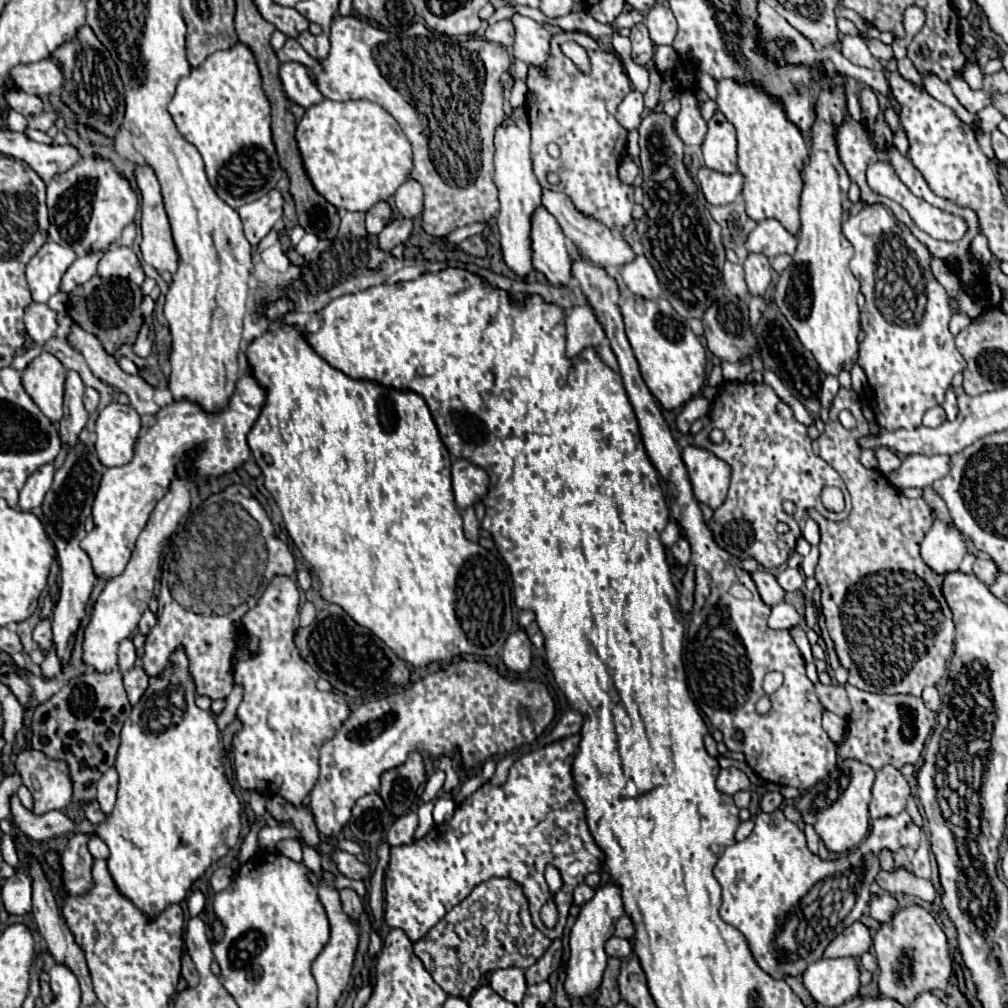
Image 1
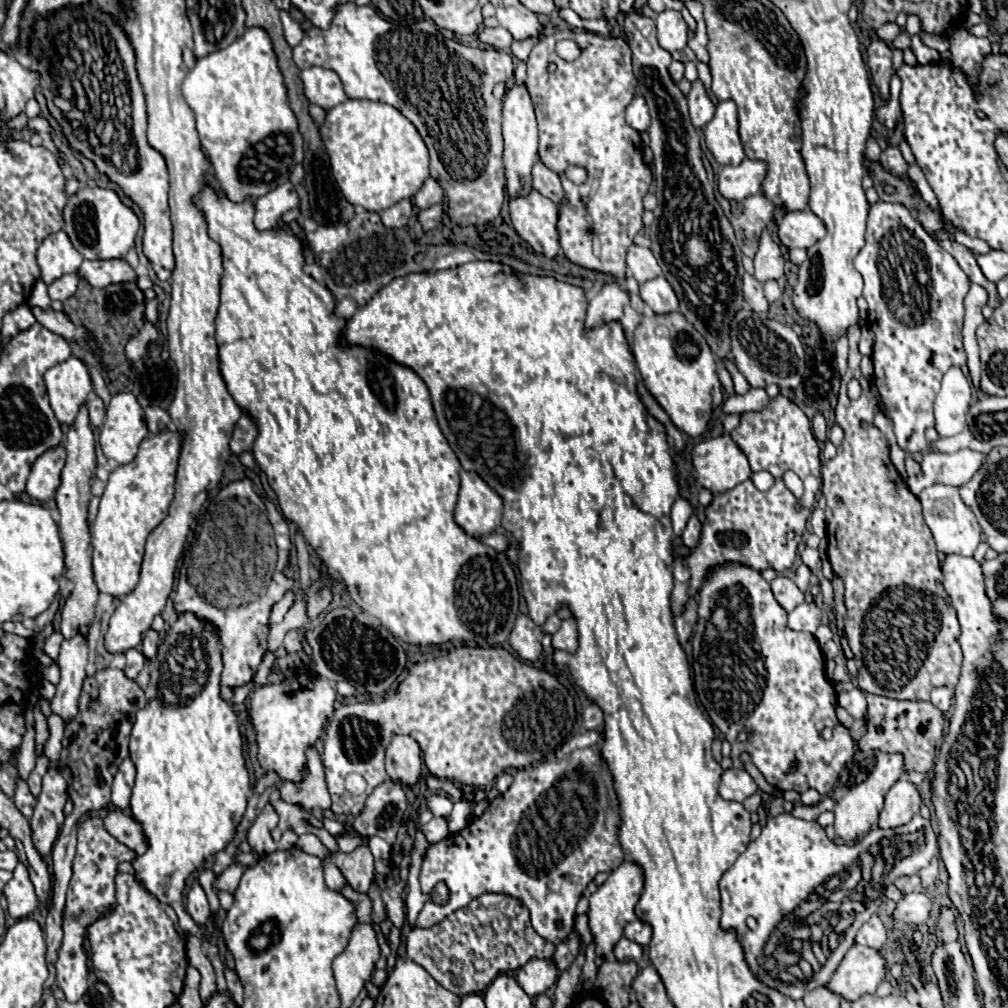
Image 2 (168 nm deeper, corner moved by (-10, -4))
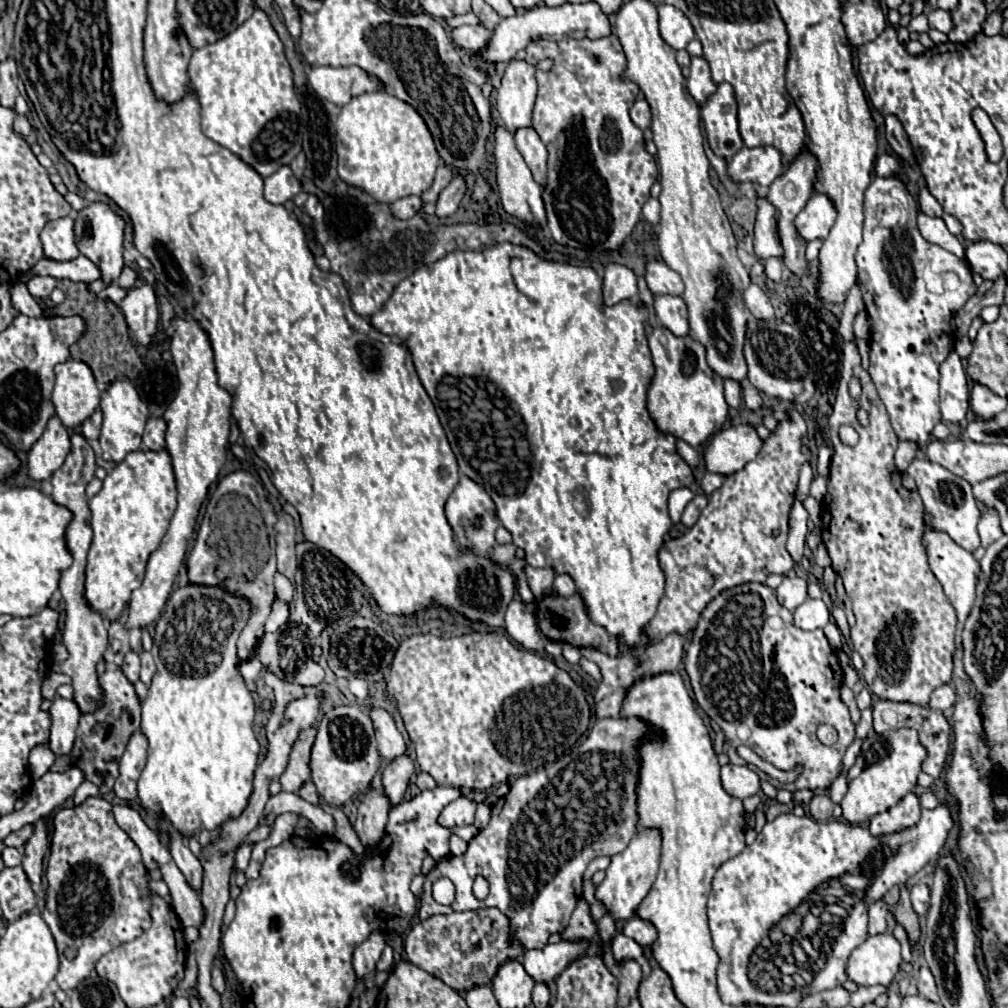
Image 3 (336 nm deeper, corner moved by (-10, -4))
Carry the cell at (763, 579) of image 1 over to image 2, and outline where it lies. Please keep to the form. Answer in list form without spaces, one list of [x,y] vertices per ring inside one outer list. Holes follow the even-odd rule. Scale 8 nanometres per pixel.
[[[778,575],[778,577],[770,583],[770,587],[772,587],[772,593],[774,593],[776,601],[778,601],[786,611],[792,611],[796,605],[804,603],[804,599],[806,599],[804,593],[796,587],[796,583],[794,583],[792,579],[784,577],[784,575]]]

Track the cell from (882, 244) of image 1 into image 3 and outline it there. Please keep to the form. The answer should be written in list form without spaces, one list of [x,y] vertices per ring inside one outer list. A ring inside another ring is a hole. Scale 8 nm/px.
[[[874,177],[866,189],[866,221],[864,221],[864,241],[856,251],[858,265],[858,287],[864,297],[866,311],[872,321],[870,337],[870,377],[878,389],[878,395],[890,415],[890,423],[900,441],[912,441],[918,447],[926,447],[930,433],[936,423],[940,423],[940,399],[938,399],[938,379],[940,365],[946,361],[954,347],[952,317],[956,309],[976,293],[976,285],[968,267],[950,251],[928,243],[916,225],[918,203],[908,193],[900,179]]]

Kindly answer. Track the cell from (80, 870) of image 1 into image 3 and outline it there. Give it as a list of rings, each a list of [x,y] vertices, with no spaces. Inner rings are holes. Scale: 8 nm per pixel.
[[[88,797],[82,805],[62,809],[54,815],[54,833],[50,841],[50,861],[46,875],[50,889],[42,917],[50,927],[58,947],[60,969],[56,973],[56,983],[62,991],[70,991],[90,975],[96,961],[104,953],[112,951],[124,941],[136,939],[144,929],[150,927],[150,889],[146,883],[146,869],[134,841],[112,819],[112,805],[102,797]],[[68,949],[74,949],[72,959],[66,957]]]

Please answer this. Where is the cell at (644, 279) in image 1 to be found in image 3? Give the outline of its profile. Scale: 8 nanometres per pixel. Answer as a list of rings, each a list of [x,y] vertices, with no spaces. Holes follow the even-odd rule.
[[[654,295],[654,309],[664,327],[674,335],[688,335],[686,303],[678,295]]]

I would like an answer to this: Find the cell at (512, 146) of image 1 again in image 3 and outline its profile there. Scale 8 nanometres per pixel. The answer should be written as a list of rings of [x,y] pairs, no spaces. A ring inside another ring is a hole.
[[[512,59],[498,89],[498,113],[504,127],[514,135],[518,129],[532,127],[532,107],[536,99],[536,67]]]

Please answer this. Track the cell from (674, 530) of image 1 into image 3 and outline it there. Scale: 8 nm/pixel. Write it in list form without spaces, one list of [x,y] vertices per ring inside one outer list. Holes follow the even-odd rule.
[[[686,487],[672,491],[672,495],[670,495],[670,499],[668,499],[668,511],[670,511],[670,519],[672,519],[674,525],[680,523],[680,517],[682,517],[682,513],[684,513],[686,505],[688,505],[692,499],[694,499],[694,493],[692,493],[690,489],[686,489]]]

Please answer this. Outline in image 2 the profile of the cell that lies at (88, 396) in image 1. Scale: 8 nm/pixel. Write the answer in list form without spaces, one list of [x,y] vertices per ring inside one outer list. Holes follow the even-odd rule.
[[[90,395],[90,399],[88,399],[88,413],[90,413],[90,425],[92,427],[102,427],[104,415],[106,415],[106,407],[104,407],[100,397]]]

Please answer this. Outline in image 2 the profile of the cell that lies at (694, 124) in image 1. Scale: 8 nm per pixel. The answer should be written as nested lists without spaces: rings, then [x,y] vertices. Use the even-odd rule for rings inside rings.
[[[696,79],[692,83],[692,89],[688,93],[688,107],[690,107],[692,123],[698,129],[702,129],[712,119],[712,115],[714,115],[716,107],[714,107],[712,99],[708,97],[708,93],[706,93],[706,89],[704,89],[704,85],[702,85],[700,79]]]

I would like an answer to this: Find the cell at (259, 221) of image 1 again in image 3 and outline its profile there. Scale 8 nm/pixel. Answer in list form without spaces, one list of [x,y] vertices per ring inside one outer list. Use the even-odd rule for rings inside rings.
[[[280,167],[276,175],[264,179],[264,199],[272,205],[284,205],[300,193],[300,181],[292,175],[290,167]]]

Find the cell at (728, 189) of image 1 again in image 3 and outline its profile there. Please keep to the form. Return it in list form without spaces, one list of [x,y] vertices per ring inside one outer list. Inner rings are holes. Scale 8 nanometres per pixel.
[[[742,147],[728,163],[728,175],[736,183],[758,183],[770,187],[770,183],[780,177],[780,173],[780,151],[774,147]]]

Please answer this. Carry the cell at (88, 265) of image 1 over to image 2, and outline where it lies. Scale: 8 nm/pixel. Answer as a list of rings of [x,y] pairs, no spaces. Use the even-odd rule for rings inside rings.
[[[72,273],[72,275],[62,275],[60,279],[56,279],[56,283],[50,283],[50,285],[48,285],[48,295],[50,295],[50,299],[52,299],[52,301],[54,301],[54,299],[58,299],[58,301],[68,299],[70,295],[74,295],[74,291],[76,291],[76,287],[78,287],[78,281],[80,281],[80,277],[78,277],[76,273]]]

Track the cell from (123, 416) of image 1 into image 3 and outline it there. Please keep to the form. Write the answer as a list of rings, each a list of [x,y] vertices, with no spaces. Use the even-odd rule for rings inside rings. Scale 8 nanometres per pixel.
[[[116,381],[106,389],[106,397],[100,401],[100,409],[104,413],[104,423],[102,423],[102,433],[100,433],[100,447],[102,447],[102,457],[104,461],[120,463],[130,451],[140,449],[142,445],[142,433],[144,425],[148,419],[148,409],[140,401],[136,389],[132,387],[130,381]]]

